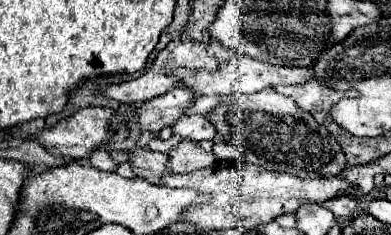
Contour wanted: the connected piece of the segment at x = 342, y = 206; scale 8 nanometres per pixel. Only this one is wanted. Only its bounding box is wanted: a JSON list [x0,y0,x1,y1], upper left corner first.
[322,195,360,219]

